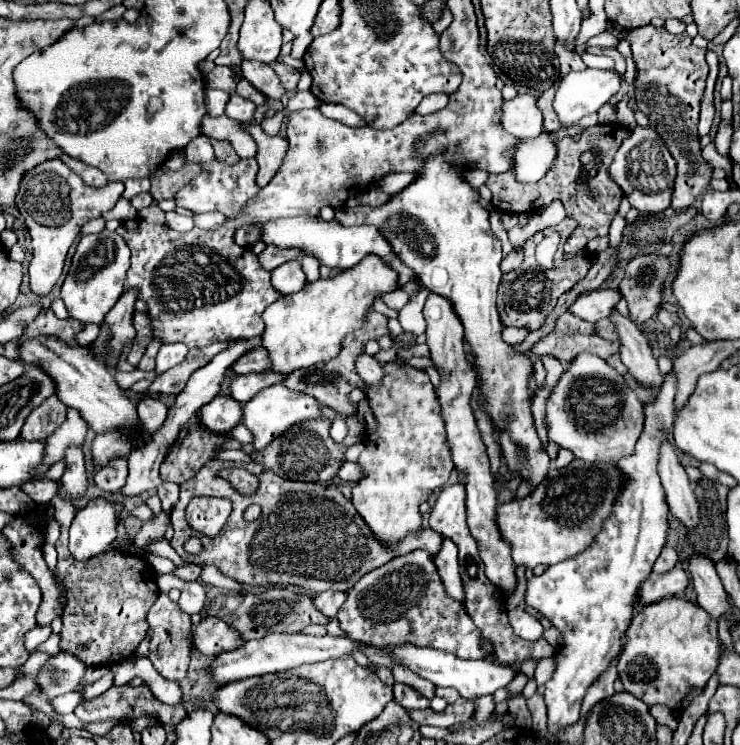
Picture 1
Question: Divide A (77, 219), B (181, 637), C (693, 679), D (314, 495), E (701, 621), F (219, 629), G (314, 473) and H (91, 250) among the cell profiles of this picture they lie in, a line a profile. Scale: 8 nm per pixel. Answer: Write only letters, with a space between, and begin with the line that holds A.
A
B
C E
D
F
G
H

